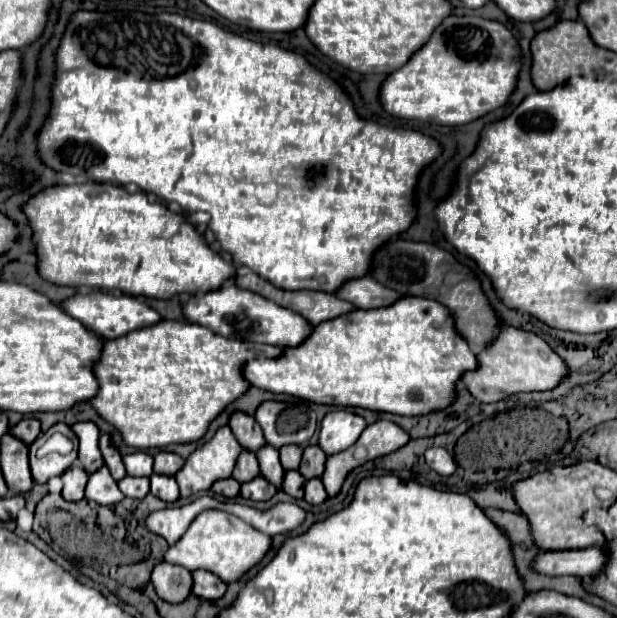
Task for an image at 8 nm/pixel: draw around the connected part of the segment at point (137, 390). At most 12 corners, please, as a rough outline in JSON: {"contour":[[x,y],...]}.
{"contour":[[180,320],[104,340],[88,404],[132,448],[204,436],[278,348]]}

